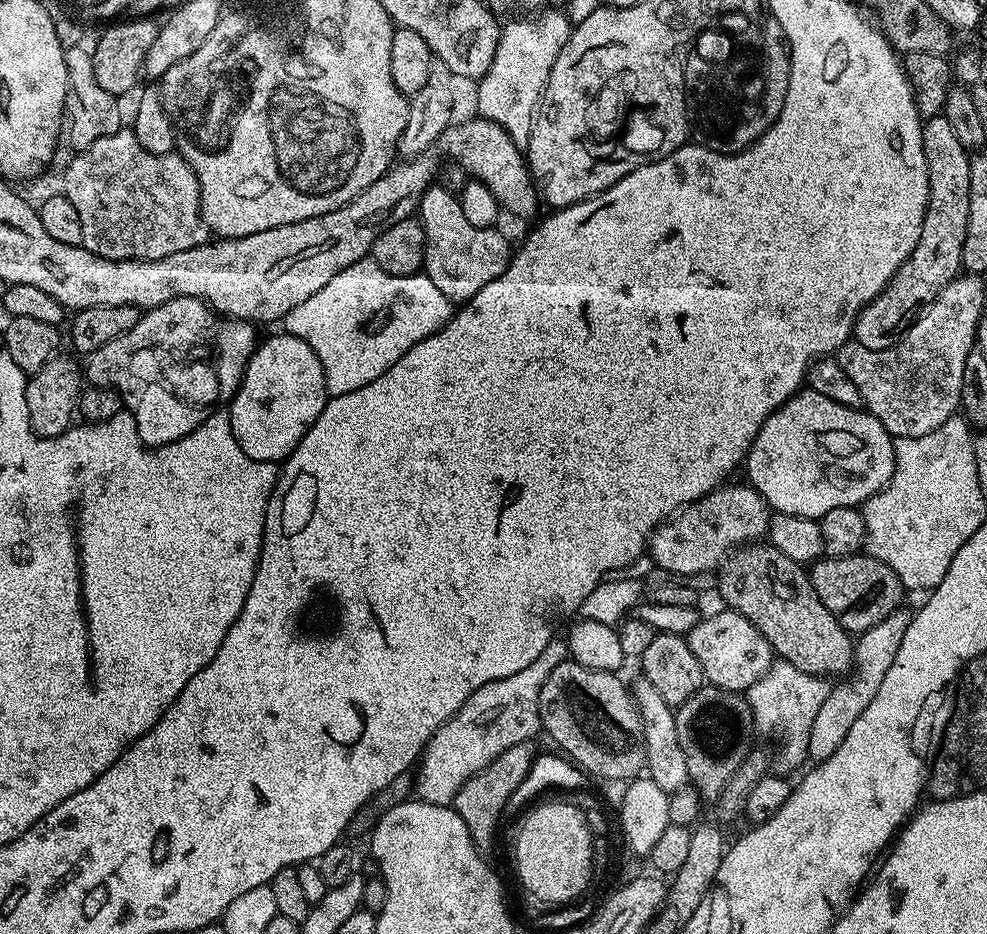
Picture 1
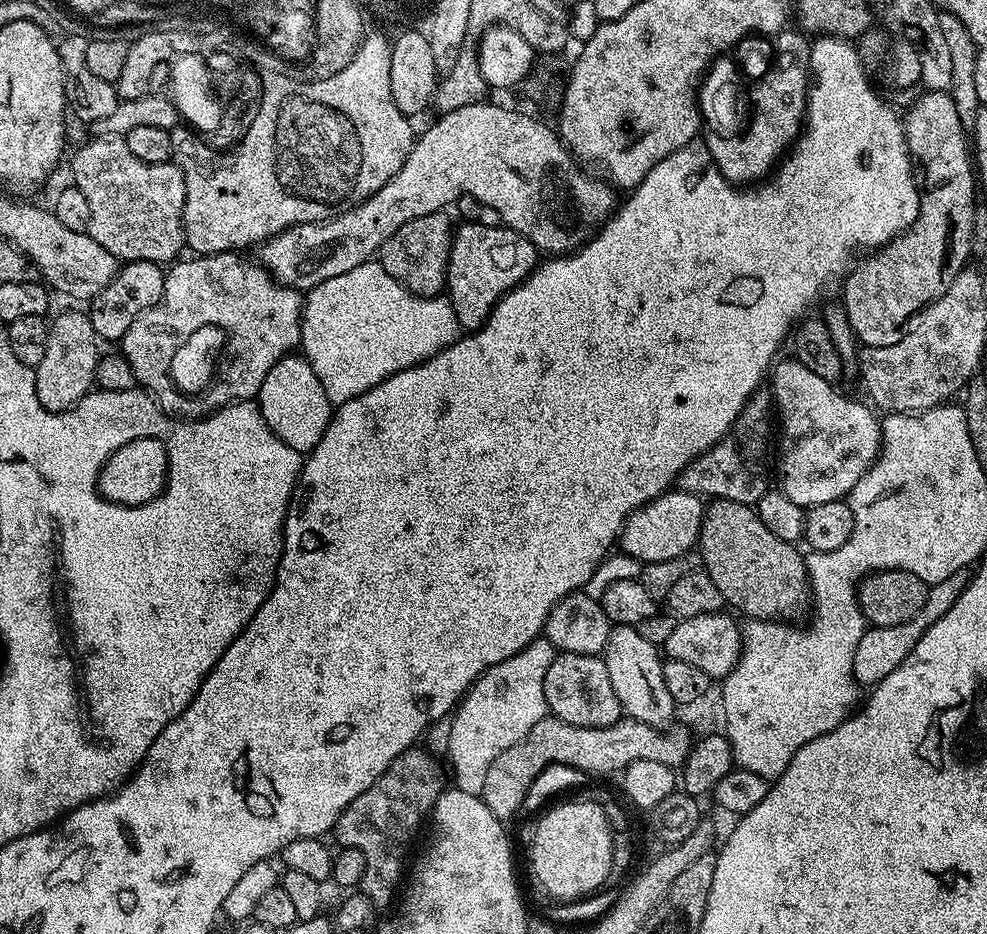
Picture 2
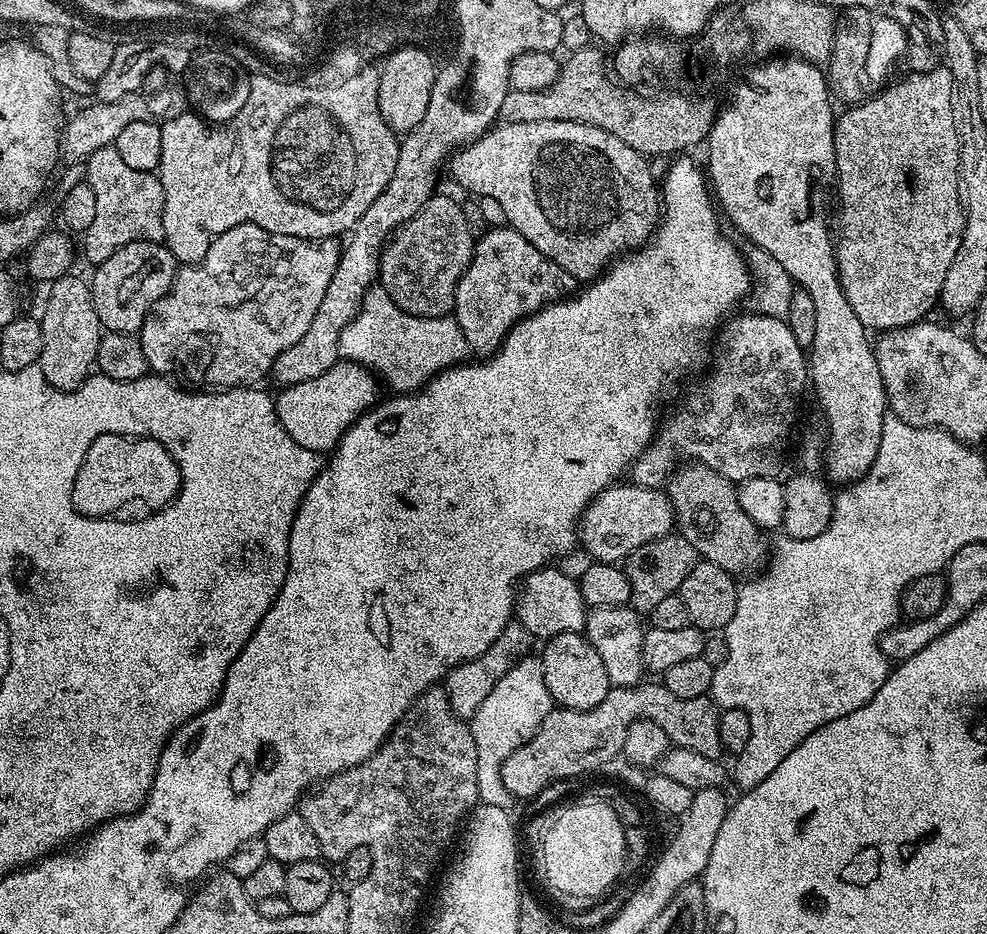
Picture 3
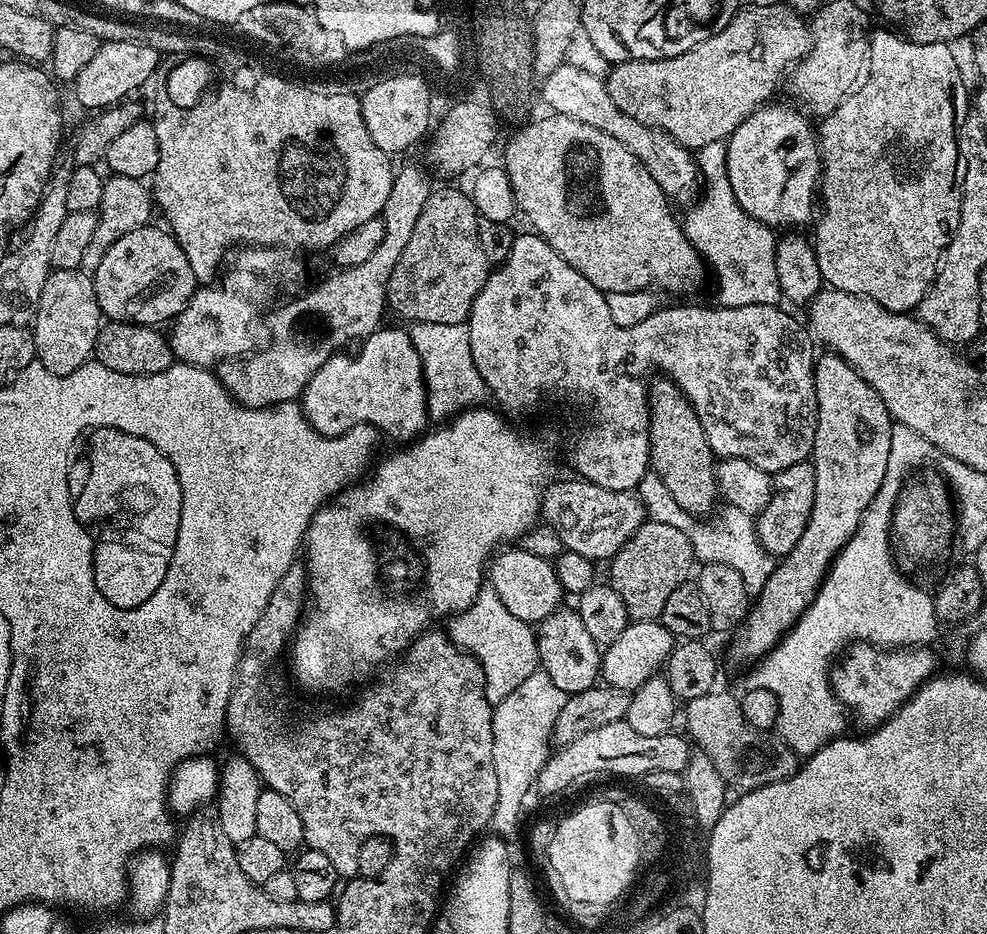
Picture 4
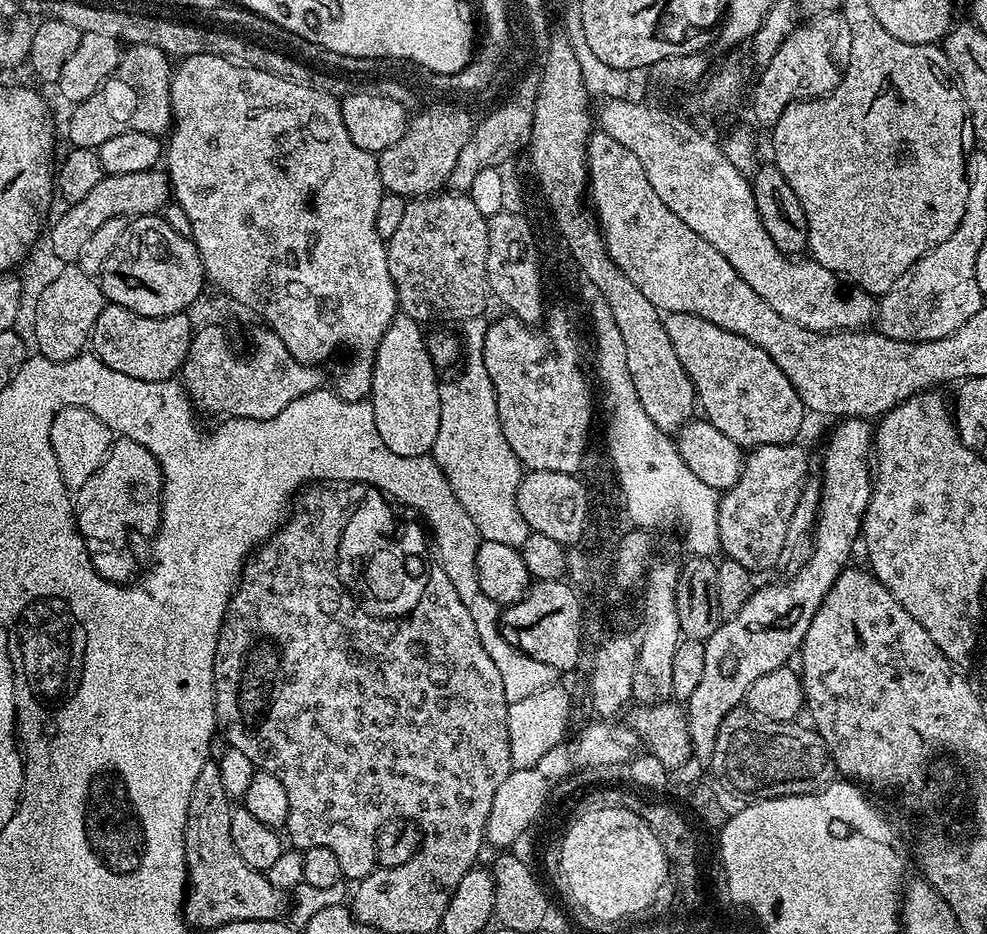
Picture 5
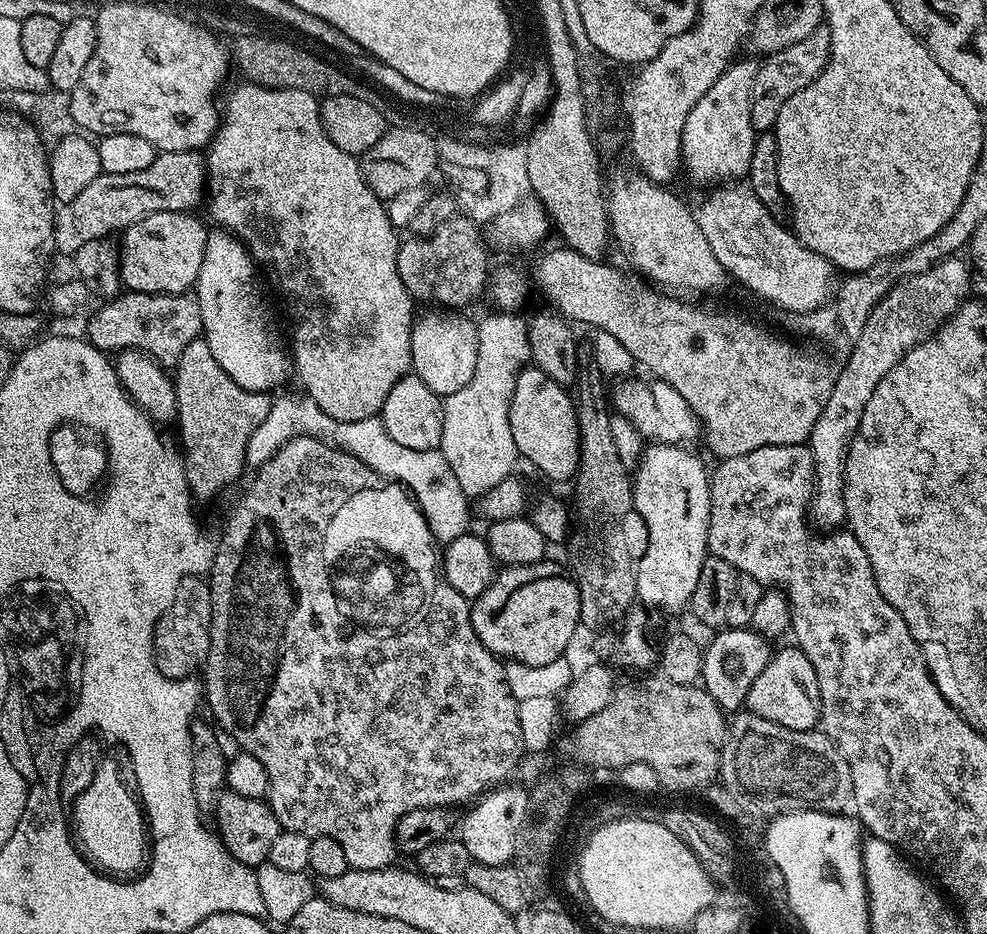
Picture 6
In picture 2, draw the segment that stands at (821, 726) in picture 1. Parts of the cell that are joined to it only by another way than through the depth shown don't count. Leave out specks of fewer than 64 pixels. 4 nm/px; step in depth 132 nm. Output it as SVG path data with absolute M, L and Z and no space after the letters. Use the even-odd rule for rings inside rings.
M956 571L948 578L944 578L942 582L931 585L922 610L908 623L899 623L898 626L892 627L867 627L854 654L854 672L857 681L861 685L875 685L887 674L896 670L898 666L904 664L922 634L934 622L942 618L942 615L946 614L946 611L950 610L954 602L961 596L961 592L968 584L969 579L969 575L965 571Z

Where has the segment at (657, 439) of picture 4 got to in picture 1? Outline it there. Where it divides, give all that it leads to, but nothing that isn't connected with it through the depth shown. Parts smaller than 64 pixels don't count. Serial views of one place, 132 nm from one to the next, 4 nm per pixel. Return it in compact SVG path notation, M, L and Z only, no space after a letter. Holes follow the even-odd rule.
M767 542L737 548L719 569L719 592L731 611L754 622L779 659L817 678L852 672L853 637L840 625L840 620L822 606L809 569L794 562L794 558L786 558L782 550Z

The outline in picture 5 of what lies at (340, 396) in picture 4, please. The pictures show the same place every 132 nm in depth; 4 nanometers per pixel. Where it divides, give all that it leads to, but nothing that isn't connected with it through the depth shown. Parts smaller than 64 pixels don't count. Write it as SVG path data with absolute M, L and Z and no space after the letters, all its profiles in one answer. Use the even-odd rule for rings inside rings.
M397 314L390 326L382 334L380 345L376 347L376 356L372 359L372 395L370 403L374 410L374 418L378 426L378 434L382 434L382 442L394 454L403 456L427 456L435 445L439 428L439 392L440 384L436 380L438 368L432 362L426 345L421 321L403 314Z

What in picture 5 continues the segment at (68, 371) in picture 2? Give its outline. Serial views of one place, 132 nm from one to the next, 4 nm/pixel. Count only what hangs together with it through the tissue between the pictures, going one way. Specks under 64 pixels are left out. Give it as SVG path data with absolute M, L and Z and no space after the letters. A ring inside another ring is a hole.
M78 266L59 269L53 276L56 277L41 290L36 300L36 321L32 328L40 332L36 336L35 351L48 360L63 364L89 347L94 322L98 322L98 314L102 314L106 301L99 283Z

